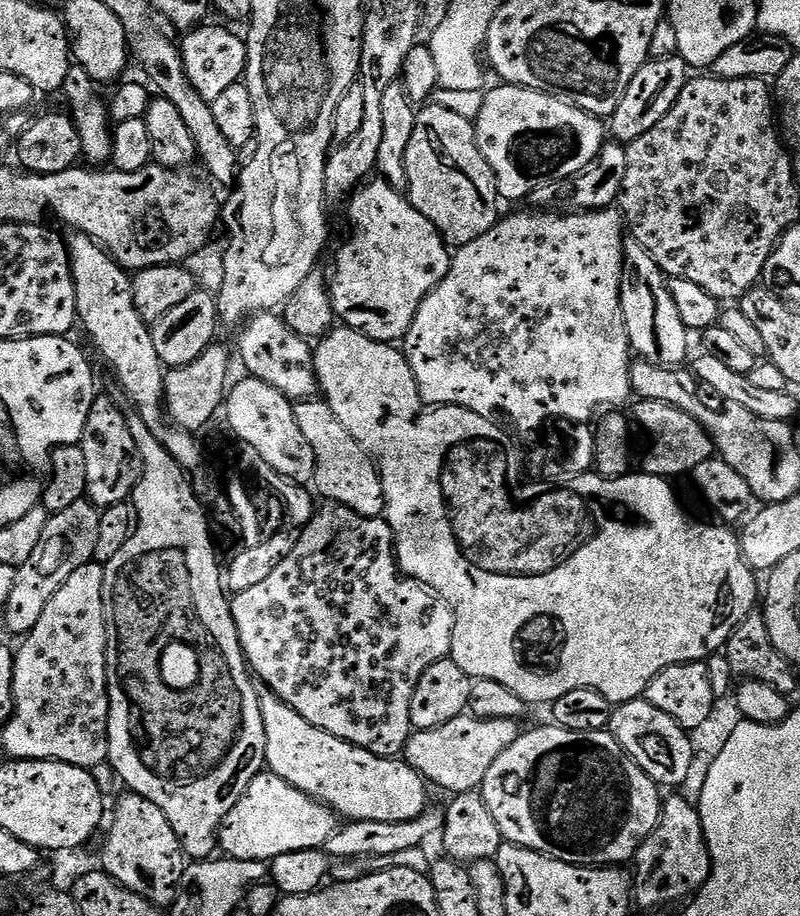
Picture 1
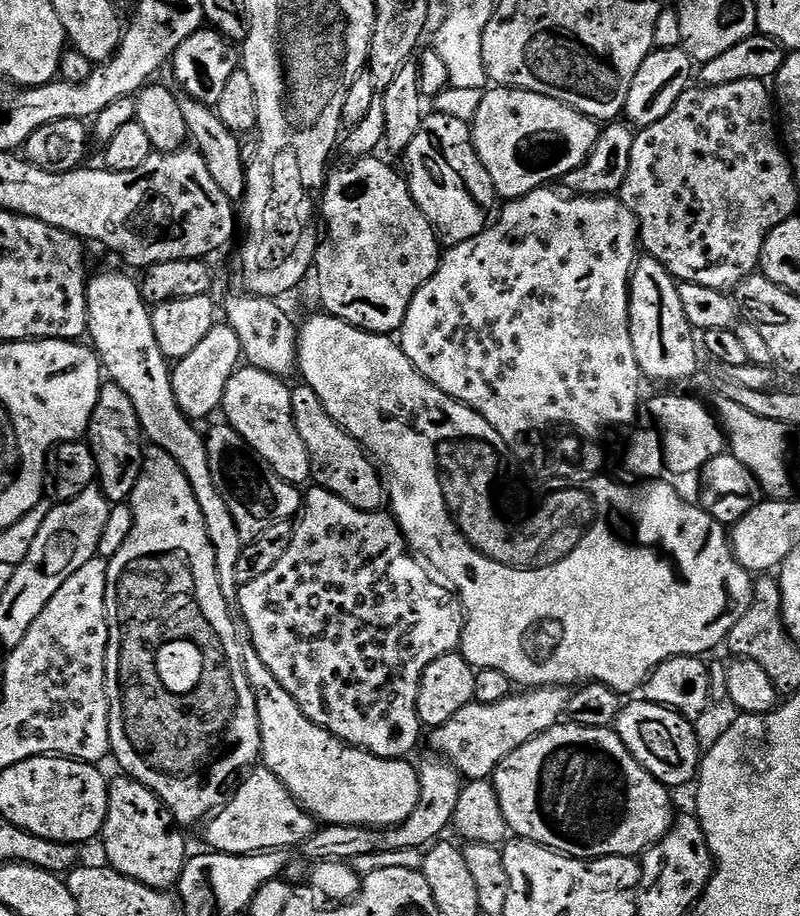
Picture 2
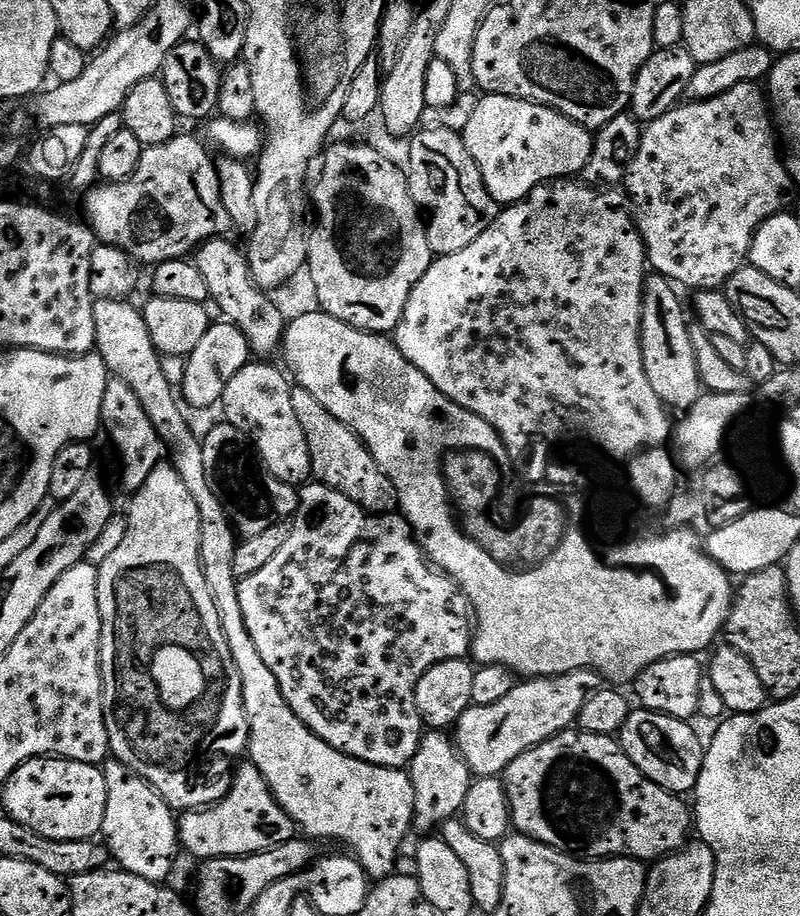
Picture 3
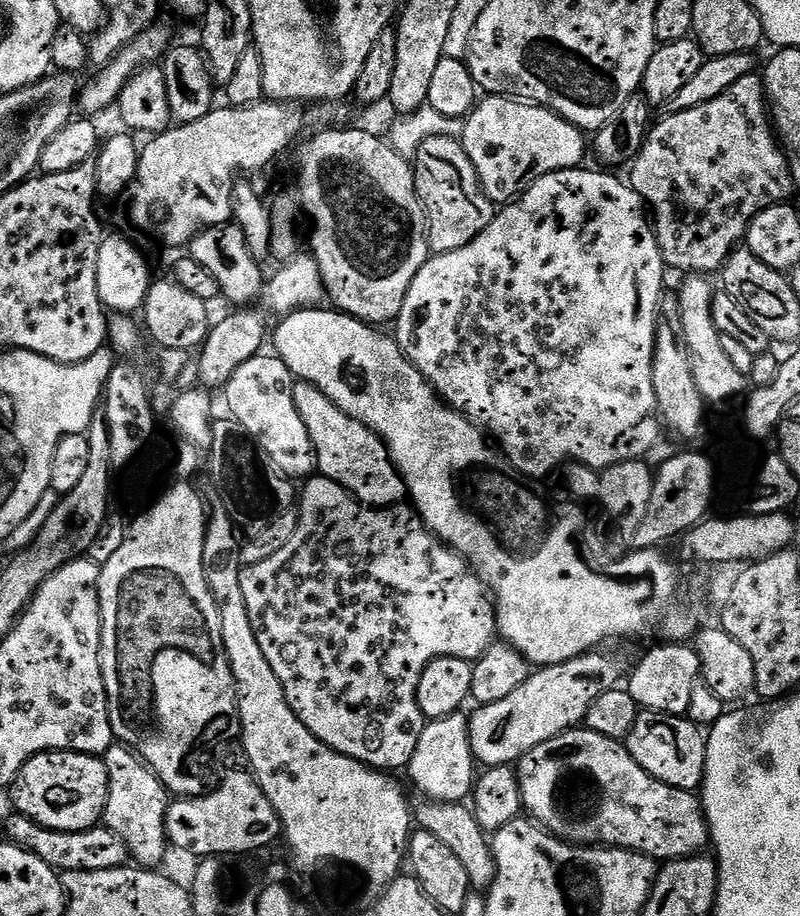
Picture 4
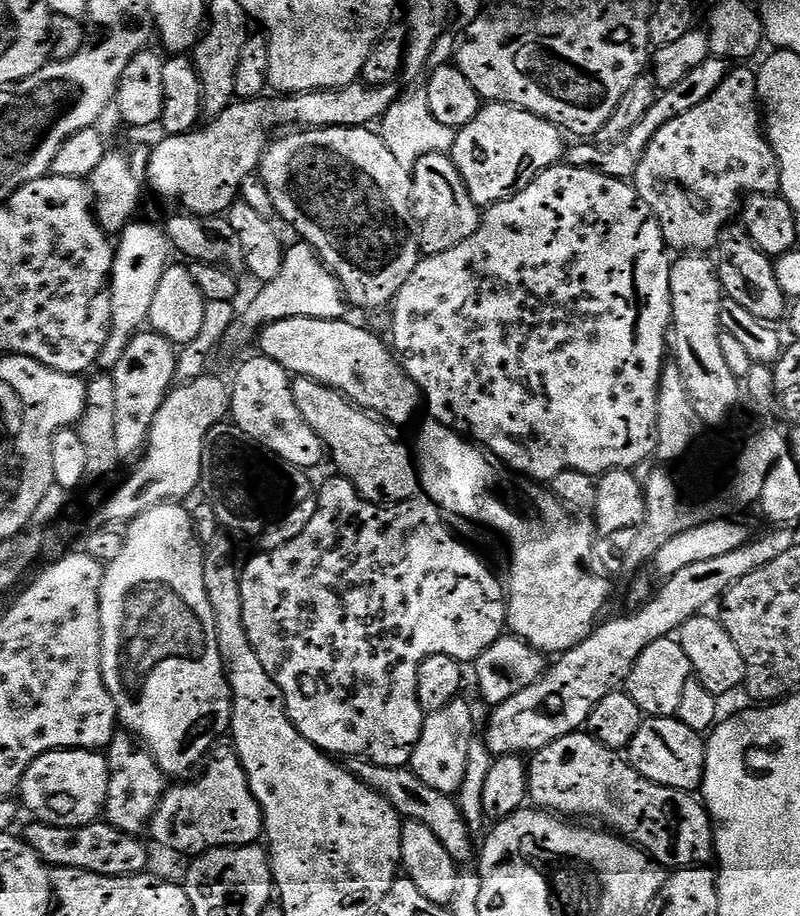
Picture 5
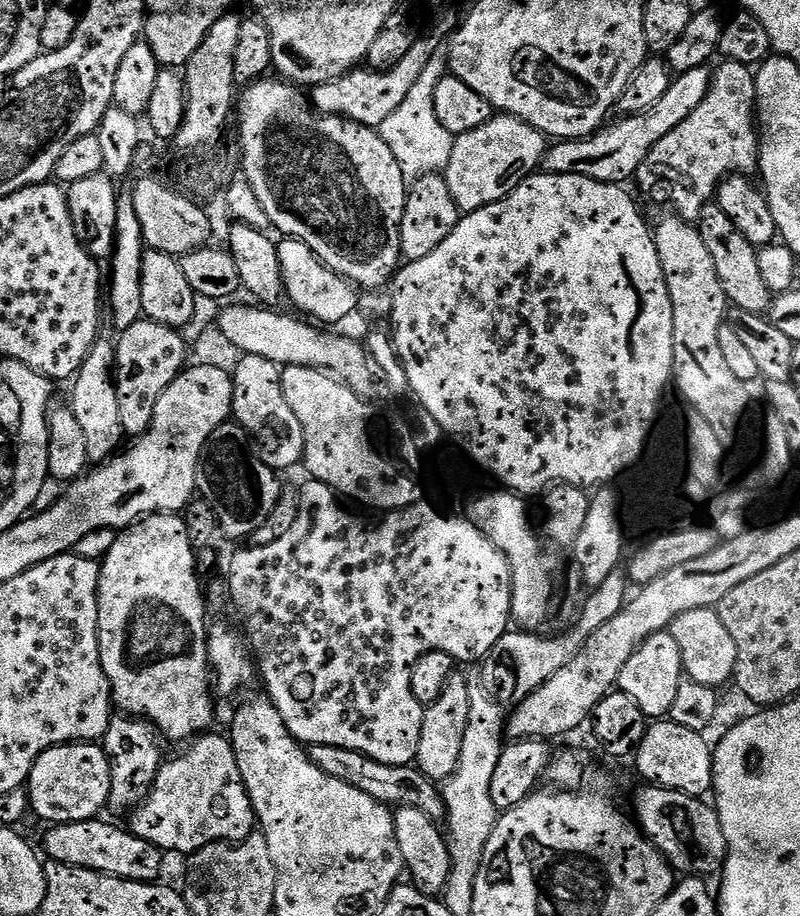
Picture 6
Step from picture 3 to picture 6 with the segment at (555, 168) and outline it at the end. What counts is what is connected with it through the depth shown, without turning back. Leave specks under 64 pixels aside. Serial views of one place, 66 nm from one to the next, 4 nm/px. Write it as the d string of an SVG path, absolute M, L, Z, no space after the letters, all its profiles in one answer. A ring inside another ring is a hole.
M496 114L482 126L453 139L450 162L443 173L443 178L450 186L450 194L461 213L467 214L509 196L525 178L533 175L541 167L545 151L546 137L543 132L539 132L534 126L526 123L525 120L520 120L517 116Z

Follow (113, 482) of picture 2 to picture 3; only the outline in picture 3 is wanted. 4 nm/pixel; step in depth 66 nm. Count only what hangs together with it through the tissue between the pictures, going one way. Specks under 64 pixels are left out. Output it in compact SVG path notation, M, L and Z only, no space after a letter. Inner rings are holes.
M112 378L106 386L106 394L102 398L100 422L103 431L112 432L112 444L116 447L116 461L112 464L112 480L127 494L134 494L146 482L153 469L161 467L166 449L154 430L150 418L146 418L146 410L142 410L142 402L134 395L134 390L126 382Z

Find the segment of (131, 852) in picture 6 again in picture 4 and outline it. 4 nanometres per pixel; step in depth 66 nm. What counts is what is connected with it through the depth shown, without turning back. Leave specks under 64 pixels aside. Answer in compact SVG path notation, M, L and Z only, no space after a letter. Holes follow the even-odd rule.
M12 814L8 820L7 839L30 854L38 854L38 858L42 858L46 866L56 869L61 874L122 868L130 860L126 842L122 842L118 834L114 834L109 828L103 826L87 828L81 832L63 832L62 830L50 830L46 826L38 826L38 822L30 818Z

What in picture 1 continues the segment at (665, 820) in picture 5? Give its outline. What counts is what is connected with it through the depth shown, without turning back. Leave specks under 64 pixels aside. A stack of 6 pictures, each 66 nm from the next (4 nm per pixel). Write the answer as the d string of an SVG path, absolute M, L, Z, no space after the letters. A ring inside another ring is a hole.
M555 726L532 728L529 732L528 729L521 731L520 737L510 746L506 746L506 750L502 750L502 754L498 754L498 758L494 758L494 766L490 766L490 770L486 770L482 791L486 806L490 806L490 814L494 814L494 822L498 822L498 830L507 843L529 848L567 864L583 864L585 866L624 866L627 860L629 863L642 846L642 842L658 826L662 803L661 789L631 760L626 754L626 750L622 750L620 743L612 737L611 731L575 732Z

